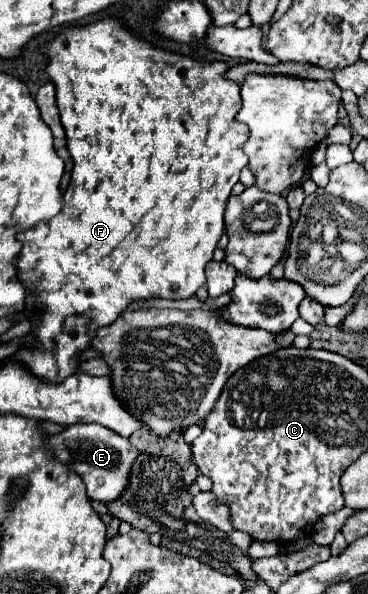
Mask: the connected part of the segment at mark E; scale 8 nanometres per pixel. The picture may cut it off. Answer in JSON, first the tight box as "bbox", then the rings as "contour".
{"bbox":[47,423,139,503],"contour":[[[97,423],[71,425],[63,433],[51,435],[47,439],[47,447],[59,463],[67,465],[83,479],[83,483],[87,485],[87,495],[99,503],[113,503],[117,497],[123,495],[129,485],[131,465],[139,457],[139,449],[133,447],[129,439]]]}

